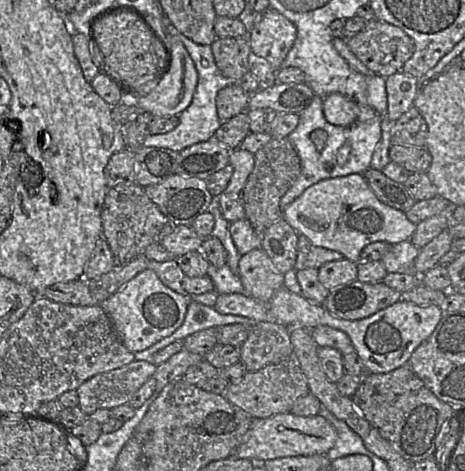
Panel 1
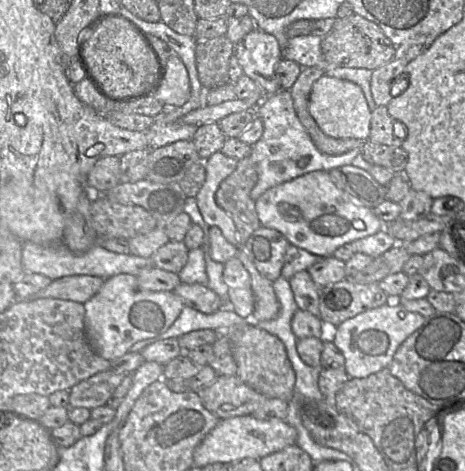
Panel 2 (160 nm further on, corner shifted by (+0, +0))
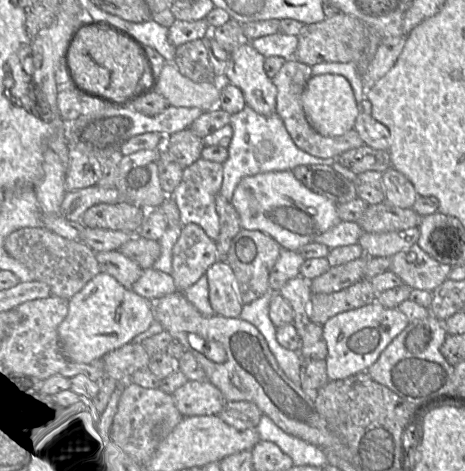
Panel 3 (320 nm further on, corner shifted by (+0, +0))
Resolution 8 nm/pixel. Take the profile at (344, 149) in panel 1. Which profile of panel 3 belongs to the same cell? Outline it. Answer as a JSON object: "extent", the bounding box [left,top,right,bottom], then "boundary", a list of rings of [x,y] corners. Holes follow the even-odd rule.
{"extent":[220,106,339,201],"boundary":[[[249,106],[232,114],[230,123],[233,135],[227,146],[228,158],[223,164],[223,181],[220,195],[231,201],[234,189],[246,176],[274,171],[292,171],[302,165],[333,165],[339,156],[333,158],[318,158],[298,148],[290,137],[282,119],[274,112],[270,116],[256,113]]]}

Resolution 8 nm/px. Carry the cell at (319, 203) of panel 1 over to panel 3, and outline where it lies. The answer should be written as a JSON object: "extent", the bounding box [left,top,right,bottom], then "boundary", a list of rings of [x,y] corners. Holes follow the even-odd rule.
{"extent":[231,171,341,251],"boundary":[[[274,171],[246,176],[234,189],[231,203],[236,209],[242,229],[259,230],[274,238],[283,249],[298,251],[302,246],[315,242],[315,238],[328,231],[341,220],[337,204],[305,187],[292,171]]]}

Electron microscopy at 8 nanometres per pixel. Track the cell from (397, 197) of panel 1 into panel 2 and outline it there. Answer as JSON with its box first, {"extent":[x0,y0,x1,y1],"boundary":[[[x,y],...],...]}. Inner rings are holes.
{"extent":[328,166,386,209],"boundary":[[[341,166],[328,173],[335,186],[357,204],[373,209],[386,200],[385,186],[361,168]]]}

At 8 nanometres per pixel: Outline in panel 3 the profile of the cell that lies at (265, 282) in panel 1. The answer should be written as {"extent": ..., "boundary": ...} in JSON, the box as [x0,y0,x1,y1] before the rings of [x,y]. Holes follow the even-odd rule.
{"extent":[206,261,243,317],"boundary":[[[226,261],[212,264],[206,271],[209,302],[215,314],[224,317],[239,317],[243,304],[237,295],[236,277]]]}

